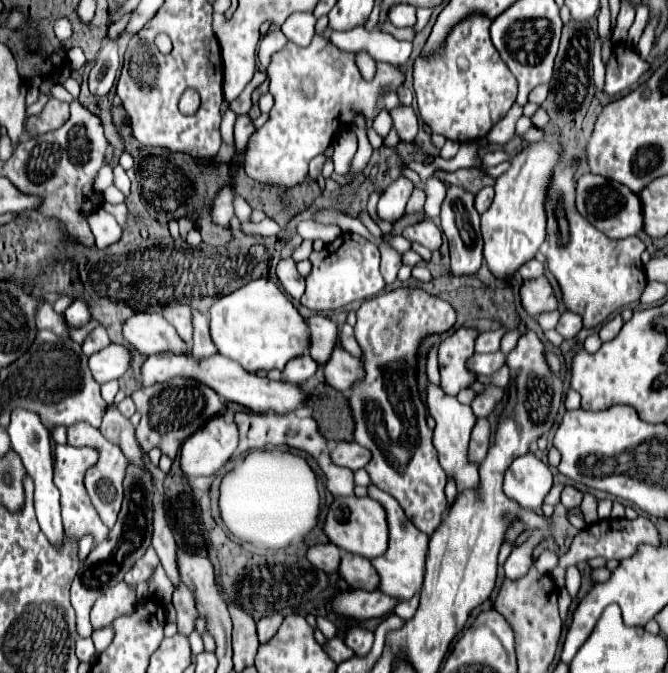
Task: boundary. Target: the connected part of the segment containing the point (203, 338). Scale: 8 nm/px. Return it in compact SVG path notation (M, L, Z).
M193 311L193 357L201 361L201 357L211 357L217 355L217 347L213 345L213 339L209 337L209 317Z

